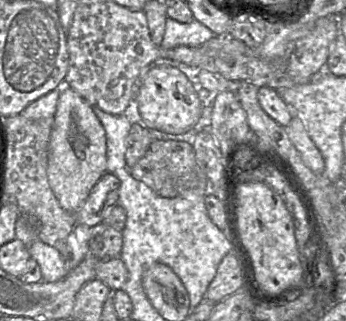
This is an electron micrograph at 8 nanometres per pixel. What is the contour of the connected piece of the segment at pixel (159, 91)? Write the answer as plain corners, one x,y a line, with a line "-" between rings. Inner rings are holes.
153,66
137,94
138,110
146,126
168,134
183,134
201,125
199,96
186,74
171,66

